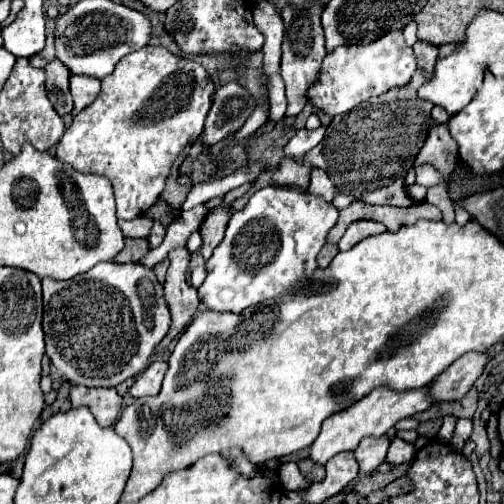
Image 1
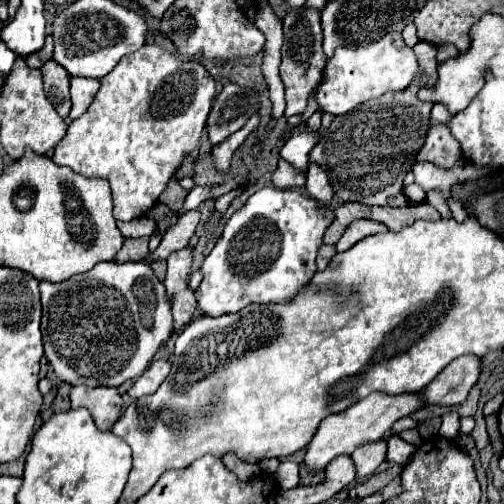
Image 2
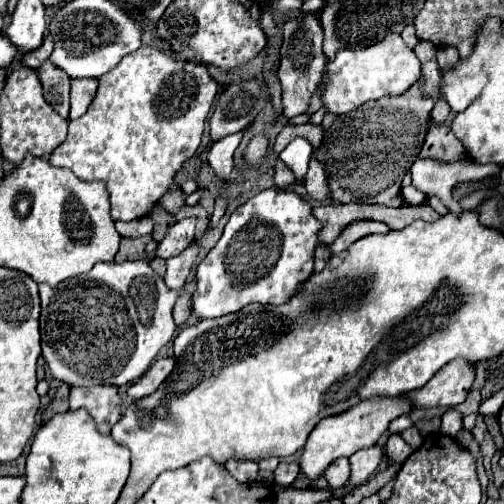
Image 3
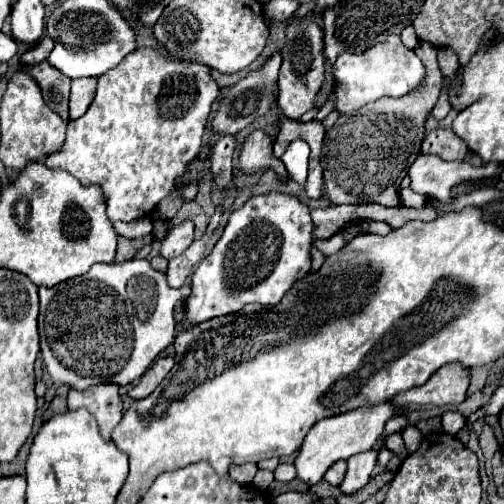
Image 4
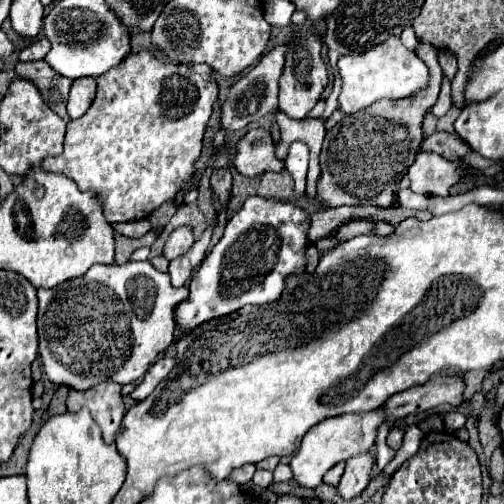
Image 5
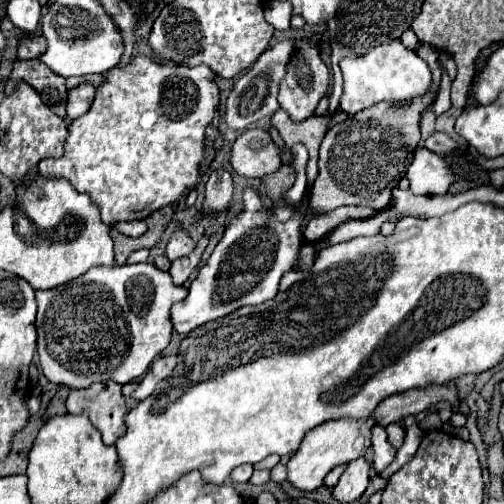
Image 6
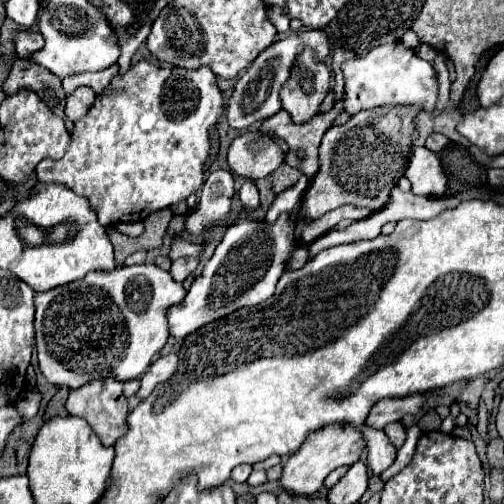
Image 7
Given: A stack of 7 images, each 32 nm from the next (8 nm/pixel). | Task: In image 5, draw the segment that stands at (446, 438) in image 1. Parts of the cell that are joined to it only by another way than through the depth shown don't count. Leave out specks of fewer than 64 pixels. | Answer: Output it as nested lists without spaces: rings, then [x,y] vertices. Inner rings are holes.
[[[448,412],[448,414],[444,416],[444,428],[446,428],[448,432],[460,430],[460,428],[464,428],[464,424],[466,424],[466,416],[460,414],[460,412]]]

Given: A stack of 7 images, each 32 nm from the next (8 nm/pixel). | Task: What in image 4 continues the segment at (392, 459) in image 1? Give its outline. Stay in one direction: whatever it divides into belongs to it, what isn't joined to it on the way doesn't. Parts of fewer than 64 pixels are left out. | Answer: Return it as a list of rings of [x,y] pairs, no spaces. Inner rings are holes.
[[[390,434],[388,438],[386,438],[386,448],[394,454],[394,456],[402,456],[404,458],[404,454],[408,454],[406,452],[406,446],[404,446],[404,440],[402,440],[402,434]]]

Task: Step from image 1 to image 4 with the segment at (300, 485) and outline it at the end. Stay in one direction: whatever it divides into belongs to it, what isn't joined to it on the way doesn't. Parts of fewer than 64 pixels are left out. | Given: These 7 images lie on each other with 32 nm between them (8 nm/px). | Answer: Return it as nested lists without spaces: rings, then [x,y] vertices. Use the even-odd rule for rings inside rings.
[[[288,462],[278,464],[278,468],[274,470],[274,478],[276,478],[278,482],[290,482],[290,480],[294,480],[294,478],[296,478],[296,468],[294,468],[294,464],[288,464]]]

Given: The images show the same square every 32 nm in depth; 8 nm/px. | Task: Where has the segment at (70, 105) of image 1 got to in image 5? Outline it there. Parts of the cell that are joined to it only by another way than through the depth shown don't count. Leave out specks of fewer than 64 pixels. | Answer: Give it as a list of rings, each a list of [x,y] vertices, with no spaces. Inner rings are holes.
[[[18,62],[16,74],[32,80],[38,88],[40,94],[44,98],[44,102],[60,116],[68,122],[68,114],[66,114],[66,98],[70,92],[70,82],[68,78],[60,76],[56,70],[52,70],[46,62],[32,62],[32,64],[24,64]]]

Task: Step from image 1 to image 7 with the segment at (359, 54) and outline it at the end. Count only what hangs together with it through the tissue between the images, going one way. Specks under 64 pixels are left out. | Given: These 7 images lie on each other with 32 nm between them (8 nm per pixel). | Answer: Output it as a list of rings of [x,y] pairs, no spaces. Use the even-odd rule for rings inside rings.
[[[402,42],[376,46],[362,58],[346,60],[342,64],[342,72],[344,72],[344,106],[356,106],[356,112],[370,110],[374,106],[384,106],[384,104],[386,106],[412,106],[412,104],[418,104],[418,106],[422,106],[422,110],[434,110],[436,100],[438,100],[438,80],[436,80],[434,68],[426,60],[418,58],[414,50],[404,48]]]

